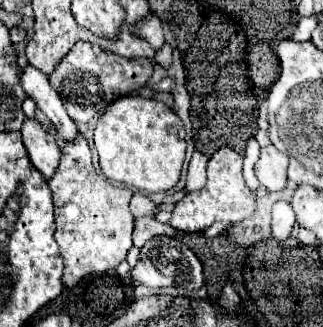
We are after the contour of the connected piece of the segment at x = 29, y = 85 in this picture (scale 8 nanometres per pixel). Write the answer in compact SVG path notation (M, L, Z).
M34 66L24 68L22 72L22 88L30 98L36 100L38 108L48 116L48 120L54 124L54 130L64 142L74 142L78 136L76 122L68 118L68 112L56 94L56 90L48 84L48 76Z

